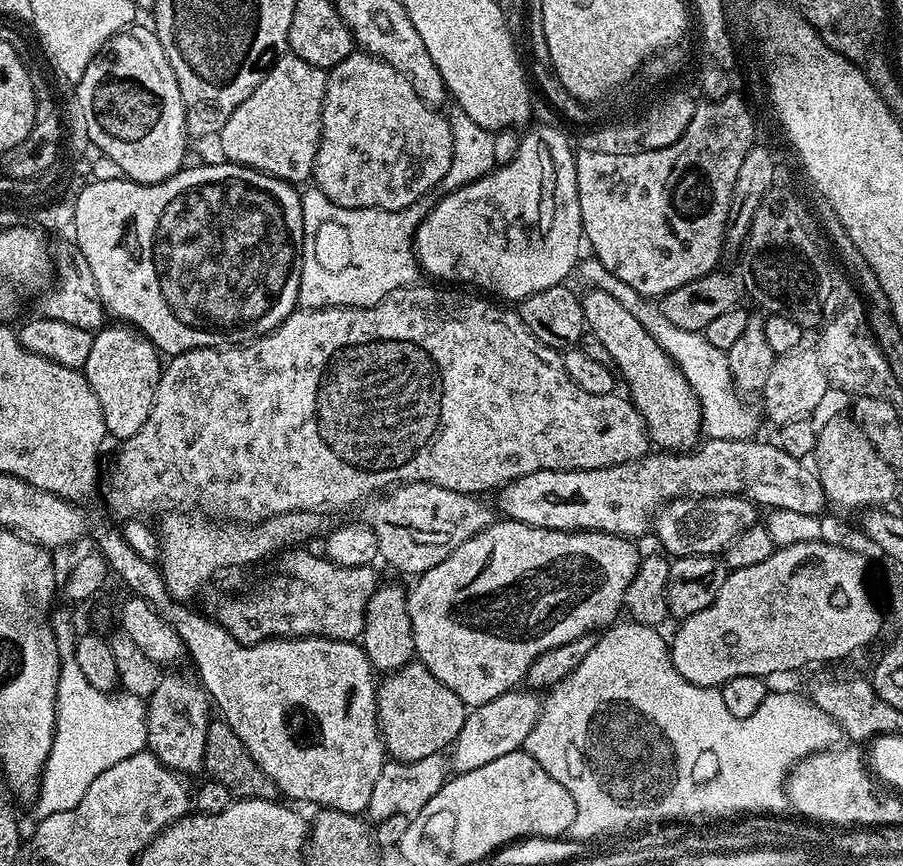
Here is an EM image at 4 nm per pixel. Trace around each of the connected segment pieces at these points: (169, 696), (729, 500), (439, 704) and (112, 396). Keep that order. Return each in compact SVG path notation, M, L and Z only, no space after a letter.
M168 670L161 675L158 690L146 700L147 751L154 753L168 768L191 774L204 767L206 736L210 715L210 697L195 675Z
M686 496L679 500L669 500L654 517L654 536L660 539L660 544L669 557L678 556L715 556L723 553L724 549L736 541L741 532L747 528L757 527L757 505L751 500L744 500L740 496Z
M422 663L402 666L377 683L376 725L380 727L387 755L393 760L421 760L443 753L455 744L465 715L466 705L462 698L458 698L450 686L438 682Z
M105 326L91 337L92 344L87 345L88 357L84 360L83 374L86 382L90 382L90 390L94 390L94 398L98 398L98 406L102 406L104 430L109 437L117 436L117 441L123 442L142 430L142 422L150 418L150 410L154 402L156 387L162 371L162 356L153 344L141 336L131 326Z

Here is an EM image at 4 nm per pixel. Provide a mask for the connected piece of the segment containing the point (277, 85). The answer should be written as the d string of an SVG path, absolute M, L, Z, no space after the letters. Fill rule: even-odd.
M291 54L279 56L265 72L262 82L258 82L254 94L250 94L250 98L246 98L246 102L242 102L242 106L238 106L238 110L234 110L230 118L226 118L226 126L222 126L218 133L220 152L224 155L221 157L227 163L256 168L293 186L300 186L303 180L311 181L314 158L320 145L322 102L326 98L327 81L325 69L310 66L310 62L302 62L302 58Z

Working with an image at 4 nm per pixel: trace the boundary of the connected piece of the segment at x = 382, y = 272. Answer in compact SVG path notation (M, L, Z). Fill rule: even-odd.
M312 186L301 195L302 230L304 244L300 248L300 281L297 305L300 308L369 308L386 294L417 283L418 265L414 251L416 227L427 216L429 205L421 202L397 212L381 208L347 208L326 198L319 188Z

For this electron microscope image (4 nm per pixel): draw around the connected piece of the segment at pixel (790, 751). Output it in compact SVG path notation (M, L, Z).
M616 622L607 630L599 633L594 650L578 662L578 666L566 679L561 680L555 688L547 693L543 701L538 722L534 722L534 730L526 738L523 751L534 754L541 764L544 764L548 771L561 780L563 785L575 796L575 805L578 806L575 825L571 829L576 836L592 836L592 832L604 832L604 828L613 828L615 825L625 824L630 818L667 818L673 814L684 816L691 812L706 812L708 814L721 812L731 817L735 812L738 814L776 814L780 807L786 804L786 781L792 767L800 760L813 756L815 752L827 752L837 747L841 739L842 731L833 721L829 714L823 713L818 706L812 703L811 699L795 696L792 692L769 691L766 702L750 714L750 718L734 718L730 710L726 710L726 702L722 702L720 688L716 686L705 686L686 682L678 670L674 670L670 644L667 639L663 640L657 629L627 622L620 624Z

